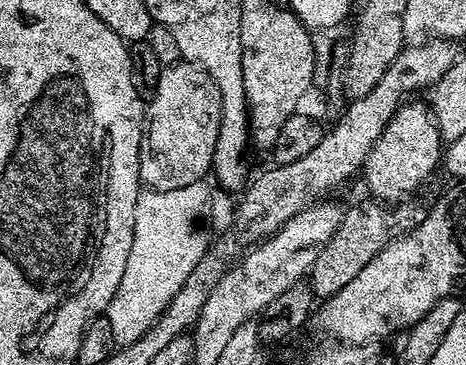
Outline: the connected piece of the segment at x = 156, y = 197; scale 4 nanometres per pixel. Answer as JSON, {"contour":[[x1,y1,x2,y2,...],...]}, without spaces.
{"contour":[[200,183,180,186,180,190,139,191,128,266,124,266,124,278,120,278,120,286,116,286,116,294,104,313,112,322,112,338,118,348,127,348,155,324,176,290,184,286,188,274,196,270,196,262,209,250,212,235,205,220,210,212,210,192,206,187]]}

